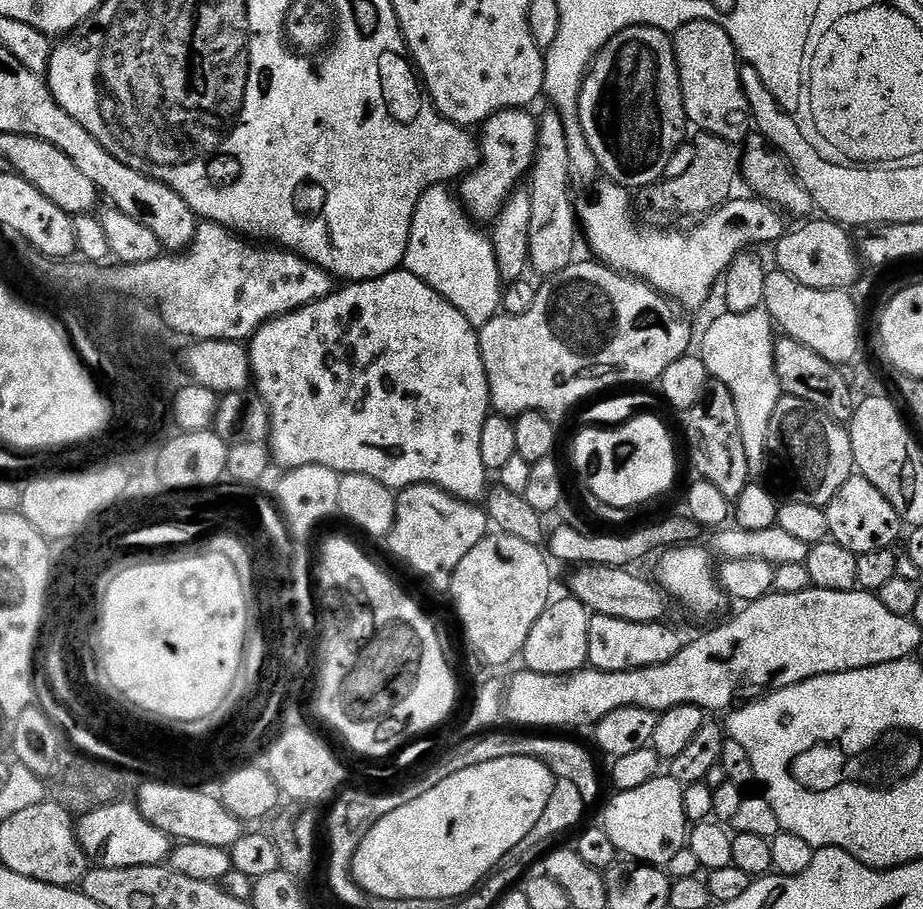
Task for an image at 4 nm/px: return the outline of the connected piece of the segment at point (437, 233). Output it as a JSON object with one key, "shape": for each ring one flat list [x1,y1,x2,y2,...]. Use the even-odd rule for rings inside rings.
{"shape":[[437,186,420,195,410,226,403,267,410,274,422,278,426,286,446,298,446,302,450,302,450,306,457,308,462,318,466,318,466,322,479,330,501,311,502,281,491,239,476,229,479,227,464,205,448,191,447,187]]}

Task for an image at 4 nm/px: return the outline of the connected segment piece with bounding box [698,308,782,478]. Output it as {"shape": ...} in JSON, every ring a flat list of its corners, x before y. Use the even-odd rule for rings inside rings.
{"shape":[[764,308,750,310,750,314,725,311,723,315,705,330,698,355,708,367,709,377,726,382,730,394,734,394,738,427,742,430,742,446,746,446,746,462,750,462,750,477,760,478,766,472,770,418,782,395,780,379,774,366,778,336,771,316]]}

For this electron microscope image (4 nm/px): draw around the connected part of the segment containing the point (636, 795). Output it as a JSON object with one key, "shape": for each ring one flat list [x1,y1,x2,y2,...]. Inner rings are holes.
{"shape":[[661,774,653,776,650,782,638,786,638,790,616,792,613,800,604,808,602,826,614,842,617,853,624,852,629,861,667,866,670,858,686,846,690,821,682,806,682,794,685,785,677,782,673,776]]}

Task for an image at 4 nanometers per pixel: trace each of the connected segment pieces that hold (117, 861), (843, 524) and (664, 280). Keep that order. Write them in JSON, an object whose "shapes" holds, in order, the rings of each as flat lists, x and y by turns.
{"shapes":[[[135,803,107,804,79,817,76,836,89,861,101,868,133,868,134,866,163,865,174,844,168,835,158,830,140,813]],[[853,474,848,481,834,494,826,506,828,514,828,535,838,546,846,546,856,557,871,554,873,550,886,550,895,545,900,536,902,521,898,510,890,506,888,499,880,493,865,476]],[[600,178,593,186,592,192,588,192,578,200,578,224,582,229,582,236,588,239,592,247,591,255,599,263,607,264,616,271,635,276,637,280,643,280,654,291,667,296,669,300,677,305,688,308,700,308,712,296,712,287,721,283,722,277,728,267,734,262,736,256,754,248,754,244,775,245,776,241,782,239,786,231,785,213,781,212,775,204,767,200,751,198,752,200,739,200,733,198,723,204,714,212,699,221,700,224,693,232,663,232,660,228,639,228,636,220,632,217,634,212,634,200,630,197,629,189,623,188,621,184,615,184,613,180]]]}

